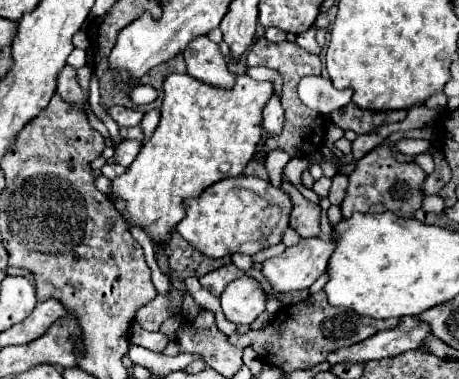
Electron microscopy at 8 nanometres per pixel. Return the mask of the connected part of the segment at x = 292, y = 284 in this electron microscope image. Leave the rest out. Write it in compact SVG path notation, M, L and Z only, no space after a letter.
M305 238L281 256L265 260L261 274L275 292L299 292L309 288L325 272L331 248L331 240Z

